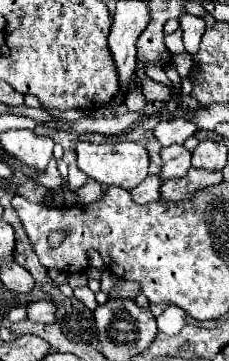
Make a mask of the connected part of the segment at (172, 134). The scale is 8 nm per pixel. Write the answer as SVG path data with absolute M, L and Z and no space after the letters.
M176 117L168 123L158 123L154 129L156 139L162 143L162 147L170 147L174 143L184 143L188 137L192 137L196 133L196 123L192 123L190 119L182 119Z

